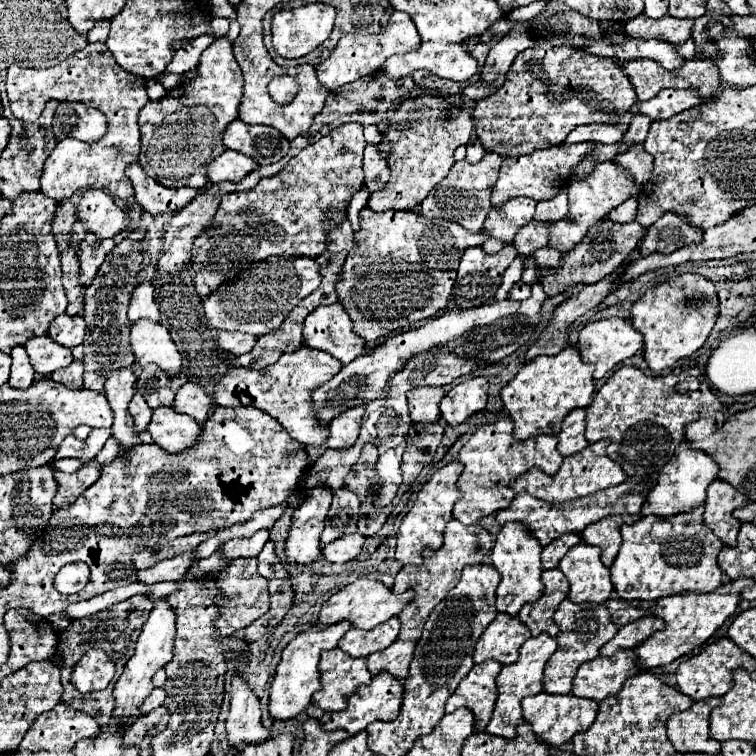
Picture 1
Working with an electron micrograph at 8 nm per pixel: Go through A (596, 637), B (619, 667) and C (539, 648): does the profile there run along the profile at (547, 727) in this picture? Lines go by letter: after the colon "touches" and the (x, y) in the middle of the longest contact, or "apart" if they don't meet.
A: touches (556, 693)
B: touches (584, 697)
C: touches (521, 703)

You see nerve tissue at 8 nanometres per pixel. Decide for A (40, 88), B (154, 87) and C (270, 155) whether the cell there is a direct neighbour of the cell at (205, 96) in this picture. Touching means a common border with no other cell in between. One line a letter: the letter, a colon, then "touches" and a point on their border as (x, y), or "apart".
A: touches (139, 130)
B: touches (159, 99)
C: touches (224, 130)

